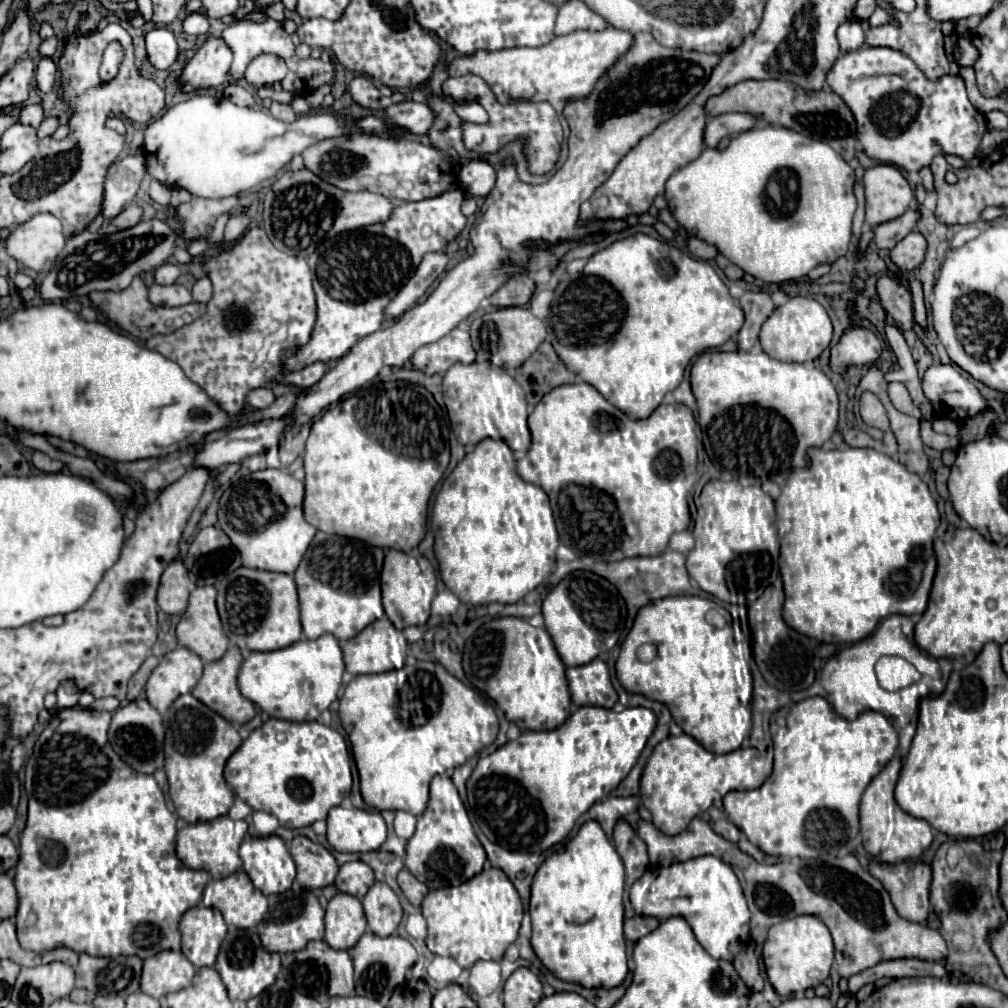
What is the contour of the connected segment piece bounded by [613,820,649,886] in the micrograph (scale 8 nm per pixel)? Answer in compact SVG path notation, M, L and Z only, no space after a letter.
M619 820L613 832L615 848L625 864L625 874L627 874L627 886L631 886L635 880L639 880L649 864L647 858L647 846L641 838L635 836L635 830L625 822Z

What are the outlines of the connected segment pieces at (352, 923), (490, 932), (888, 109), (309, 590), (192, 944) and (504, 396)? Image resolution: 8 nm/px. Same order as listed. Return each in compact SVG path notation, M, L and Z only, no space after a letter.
M339 892L327 904L325 942L335 950L349 950L367 930L367 920L359 898Z
M499 868L483 870L461 886L429 892L421 908L423 918L429 922L431 952L455 958L461 968L471 968L477 960L501 960L509 944L517 940L523 918L519 894Z
M861 46L855 52L839 56L839 60L827 74L827 84L851 108L857 120L857 138L863 144L865 154L873 160L895 164L907 172L929 166L931 158L941 152L957 154L963 160L971 160L983 134L987 132L985 116L969 102L961 76L943 76L941 80L931 82L919 72L913 60L891 48Z
M317 532L307 548L295 582L301 604L301 624L307 638L333 634L337 640L351 640L367 624L385 616L381 606L381 568L383 550L361 540Z
M203 904L189 908L179 922L179 930L183 934L181 950L195 968L213 966L219 946L227 934L227 924L221 912Z
M453 364L447 374L441 376L441 396L449 422L461 442L477 444L489 434L497 440L505 440L511 450L527 452L531 446L531 434L527 428L527 400L523 388L501 368L491 364Z

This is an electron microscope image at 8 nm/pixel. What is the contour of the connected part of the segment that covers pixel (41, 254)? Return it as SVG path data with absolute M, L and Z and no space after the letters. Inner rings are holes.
M37 214L15 226L7 236L5 250L11 258L35 272L49 272L65 246L61 222L51 214Z

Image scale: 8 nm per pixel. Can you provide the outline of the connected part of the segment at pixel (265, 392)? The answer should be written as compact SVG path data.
M255 388L255 390L249 392L247 402L249 402L253 408L263 410L263 408L269 408L269 406L275 402L275 394L273 394L269 388Z

